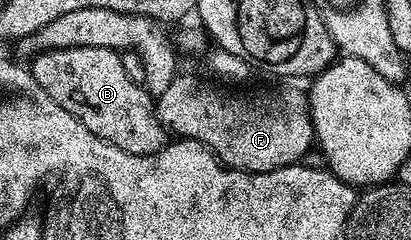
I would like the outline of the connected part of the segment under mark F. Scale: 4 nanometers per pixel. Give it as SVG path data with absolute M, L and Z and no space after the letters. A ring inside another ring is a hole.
M176 75L175 80L169 82L169 90L157 98L155 105L155 115L168 133L201 142L226 167L239 168L242 172L268 172L298 164L312 151L316 143L315 128L311 124L309 100L304 93L302 96L299 92L279 92L276 96L259 96L256 100L246 100L243 96L218 92L213 85L206 84L195 76L183 75Z

